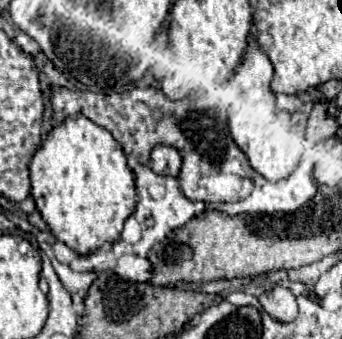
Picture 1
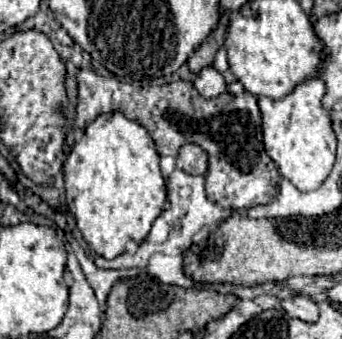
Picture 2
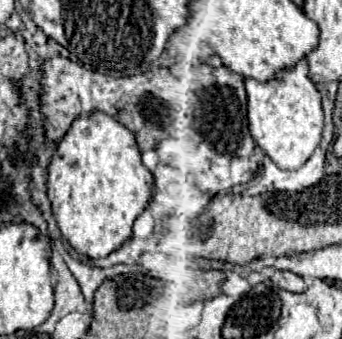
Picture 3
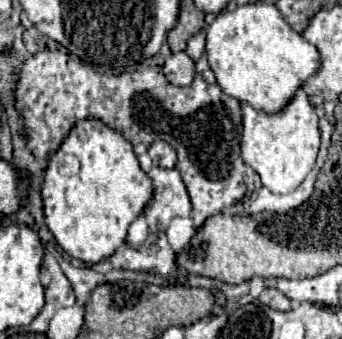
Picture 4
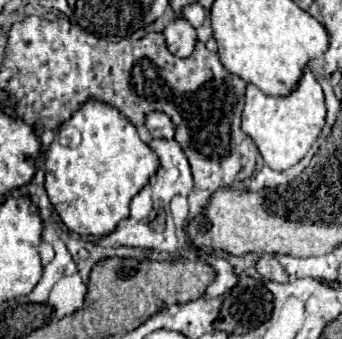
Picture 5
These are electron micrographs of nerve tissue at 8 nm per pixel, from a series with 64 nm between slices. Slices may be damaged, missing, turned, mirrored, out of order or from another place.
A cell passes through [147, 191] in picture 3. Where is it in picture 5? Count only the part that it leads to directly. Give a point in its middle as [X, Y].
[98, 163]

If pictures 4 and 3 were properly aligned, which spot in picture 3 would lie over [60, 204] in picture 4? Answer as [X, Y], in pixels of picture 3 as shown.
[67, 203]

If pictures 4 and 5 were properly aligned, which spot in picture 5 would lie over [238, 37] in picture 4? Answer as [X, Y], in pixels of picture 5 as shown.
[241, 12]

